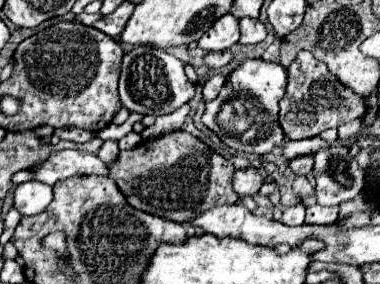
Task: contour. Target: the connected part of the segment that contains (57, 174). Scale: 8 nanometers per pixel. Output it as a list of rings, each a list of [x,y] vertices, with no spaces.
[[[61,150],[59,154],[53,154],[43,164],[33,166],[31,172],[35,174],[35,180],[41,180],[49,186],[53,186],[59,180],[75,178],[75,176],[107,176],[109,168],[103,164],[95,154],[77,152],[77,150]]]

